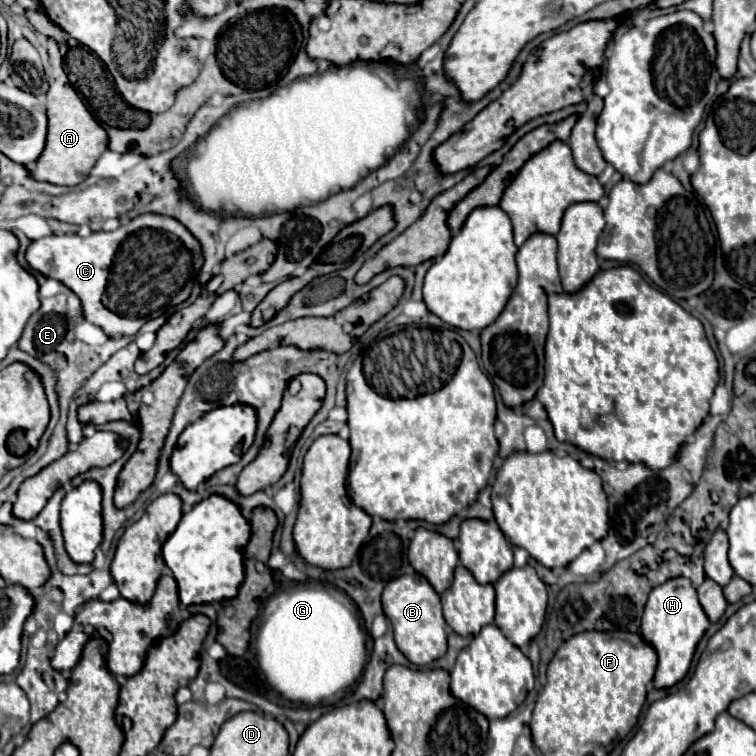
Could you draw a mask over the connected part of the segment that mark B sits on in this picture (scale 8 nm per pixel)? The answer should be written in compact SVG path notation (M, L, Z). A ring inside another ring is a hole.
M404 574L388 581L382 594L384 614L392 622L394 640L400 652L412 664L430 664L432 660L444 656L446 652L446 620L442 616L440 596L432 584L420 574Z

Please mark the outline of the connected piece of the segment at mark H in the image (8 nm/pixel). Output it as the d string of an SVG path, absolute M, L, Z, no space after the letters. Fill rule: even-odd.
M684 576L670 578L650 592L646 608L644 608L640 632L654 646L654 650L658 654L658 668L654 674L656 688L670 688L686 676L694 650L696 650L696 644L700 642L700 638L708 626L710 626L710 620L704 614L700 602L698 602L696 588L692 586L692 582L688 578L684 578Z

